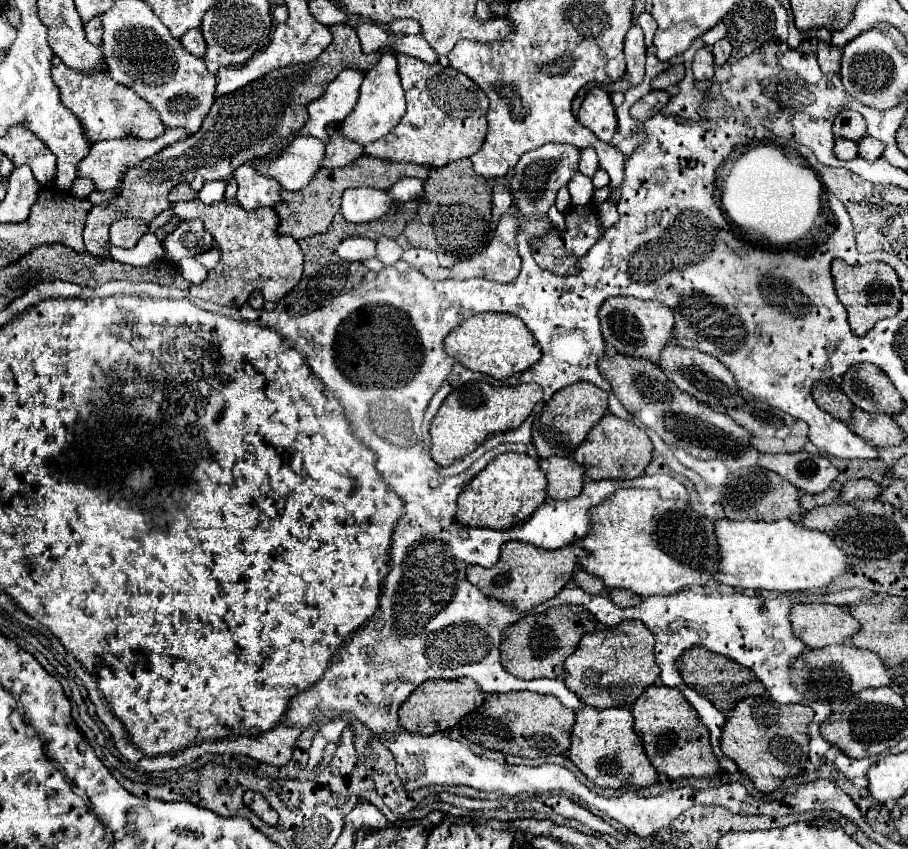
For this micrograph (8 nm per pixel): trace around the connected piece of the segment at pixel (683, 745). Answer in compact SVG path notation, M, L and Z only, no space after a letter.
M651 684L633 704L633 730L641 738L643 748L651 764L661 776L671 780L677 778L707 778L717 774L719 762L711 752L707 728L699 724L695 710L685 700L685 696L677 688L669 688L663 684Z

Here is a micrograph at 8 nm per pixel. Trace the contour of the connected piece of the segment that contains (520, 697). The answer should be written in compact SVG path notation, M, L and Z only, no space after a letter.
M507 692L487 694L485 702L479 708L461 718L459 730L463 738L481 744L483 748L523 758L539 758L567 752L573 720L575 712L565 708L555 696L533 692Z

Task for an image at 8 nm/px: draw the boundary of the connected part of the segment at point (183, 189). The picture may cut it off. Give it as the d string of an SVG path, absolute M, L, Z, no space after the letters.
M183 182L183 184L177 184L171 192L169 192L169 200L175 204L175 202L181 202L181 200L195 200L197 198L197 192L191 188L191 184Z

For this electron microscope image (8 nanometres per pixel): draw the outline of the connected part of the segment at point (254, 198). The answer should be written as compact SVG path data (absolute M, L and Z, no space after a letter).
M243 164L235 170L233 178L237 180L237 200L245 210L275 206L281 202L279 190L281 184L267 176L261 176L253 170L253 164Z

